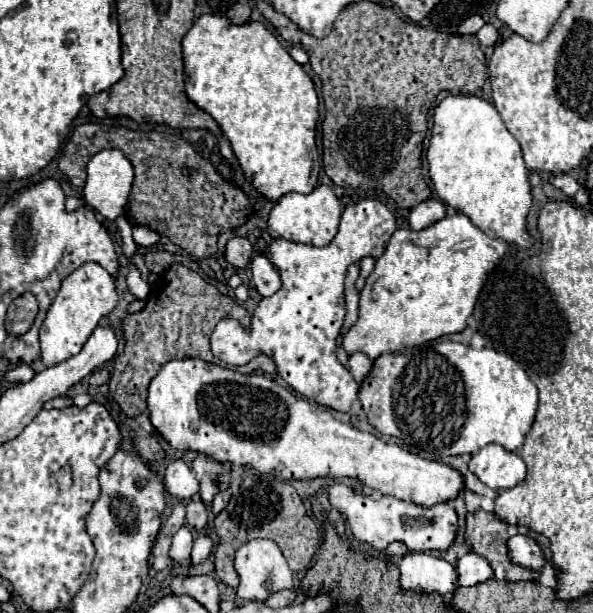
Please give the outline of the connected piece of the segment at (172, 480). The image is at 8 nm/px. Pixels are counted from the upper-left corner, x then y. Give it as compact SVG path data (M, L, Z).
M172 460L166 466L164 486L178 500L190 500L198 492L196 476L194 476L194 472L182 460Z

